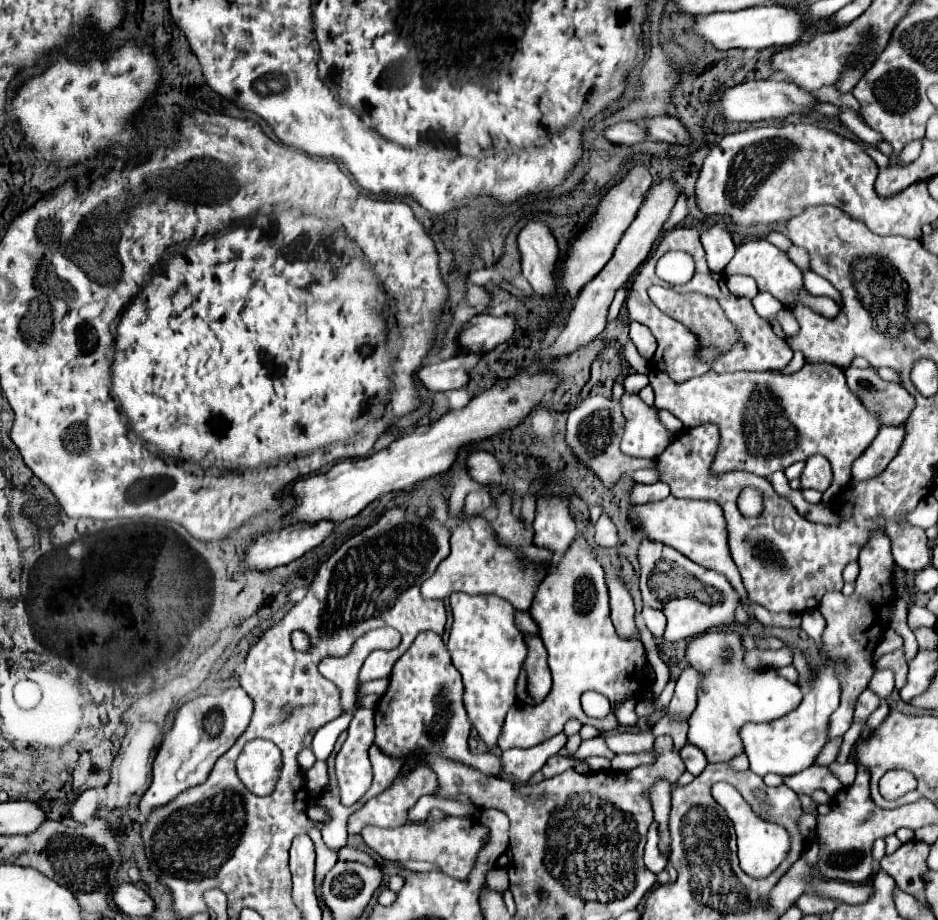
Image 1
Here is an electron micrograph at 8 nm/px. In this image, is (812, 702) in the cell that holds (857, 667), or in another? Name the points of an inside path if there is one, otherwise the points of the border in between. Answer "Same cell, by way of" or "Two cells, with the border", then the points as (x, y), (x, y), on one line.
Two cells, with the border (828, 655), (830, 658), (844, 659), (847, 662), (847, 671), (841, 675), (842, 692), (840, 703), (838, 709), (830, 716), (828, 725)

